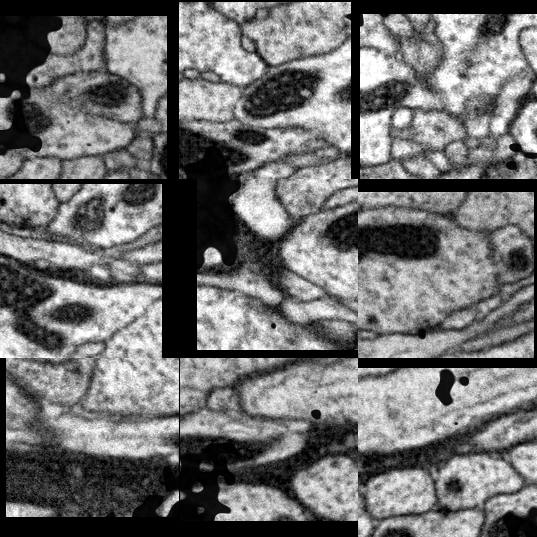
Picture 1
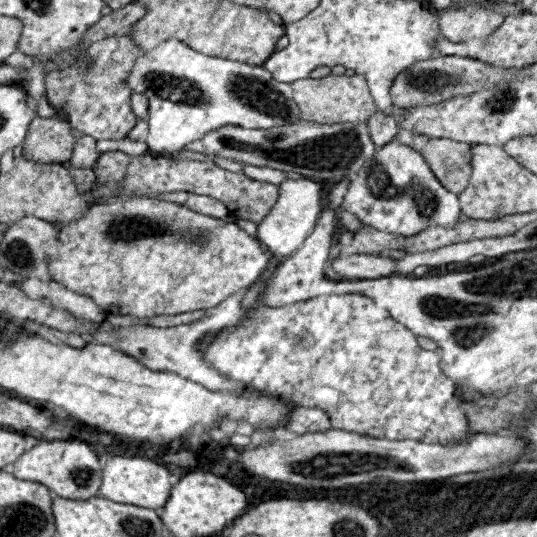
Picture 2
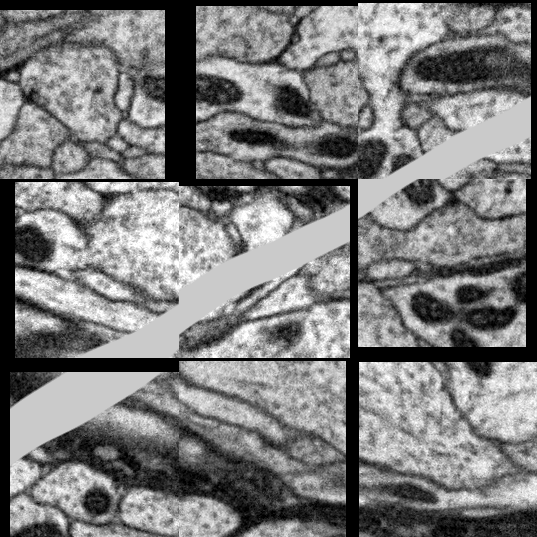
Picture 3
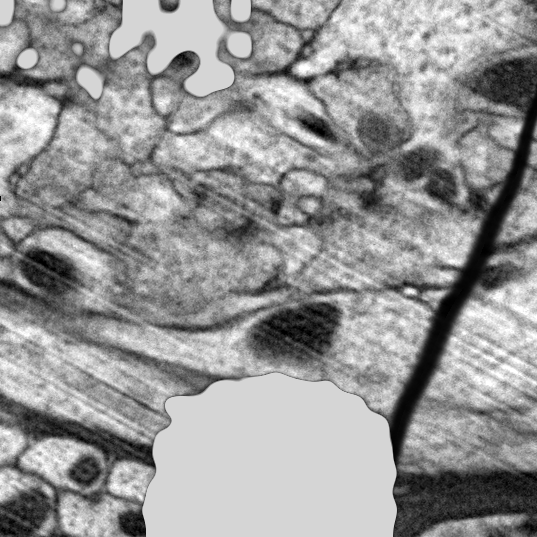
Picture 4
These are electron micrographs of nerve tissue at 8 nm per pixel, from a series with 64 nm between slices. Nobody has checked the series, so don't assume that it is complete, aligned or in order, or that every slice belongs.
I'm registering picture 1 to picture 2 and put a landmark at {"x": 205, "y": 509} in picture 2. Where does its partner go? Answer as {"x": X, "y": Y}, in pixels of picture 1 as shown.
{"x": 332, "y": 492}

